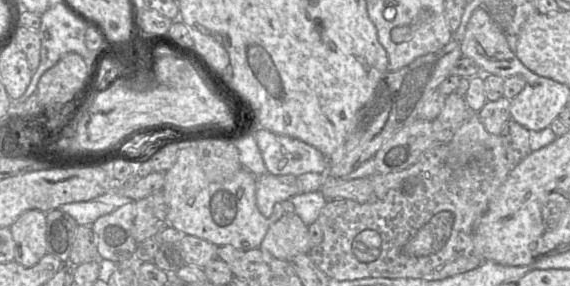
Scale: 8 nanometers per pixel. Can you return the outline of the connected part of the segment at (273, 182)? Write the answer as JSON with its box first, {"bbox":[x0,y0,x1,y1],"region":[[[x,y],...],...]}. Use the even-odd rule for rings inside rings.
{"bbox":[256,172,300,217],"region":[[[269,172],[257,175],[256,202],[265,217],[270,217],[277,202],[282,203],[298,193],[300,189],[295,175],[274,175]]]}

